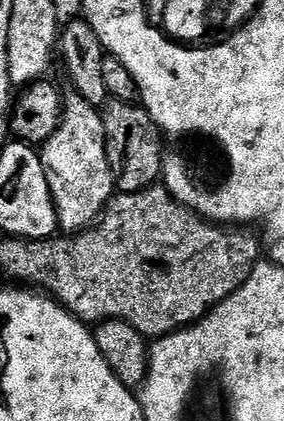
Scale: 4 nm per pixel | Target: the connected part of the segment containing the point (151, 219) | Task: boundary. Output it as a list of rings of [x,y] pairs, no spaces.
[[[147,188],[134,194],[121,194],[114,196],[108,203],[108,209],[101,215],[100,221],[93,228],[87,228],[73,236],[55,236],[49,240],[26,240],[22,246],[22,266],[26,274],[34,278],[33,285],[49,292],[49,295],[61,302],[76,318],[81,318],[87,324],[97,324],[107,320],[130,322],[147,340],[163,338],[183,326],[190,326],[195,321],[210,313],[218,303],[224,301],[230,294],[236,293],[248,280],[255,266],[260,261],[260,238],[253,234],[253,229],[243,228],[238,224],[215,224],[205,220],[201,215],[195,214],[188,207],[183,206],[170,194],[166,188]]]

